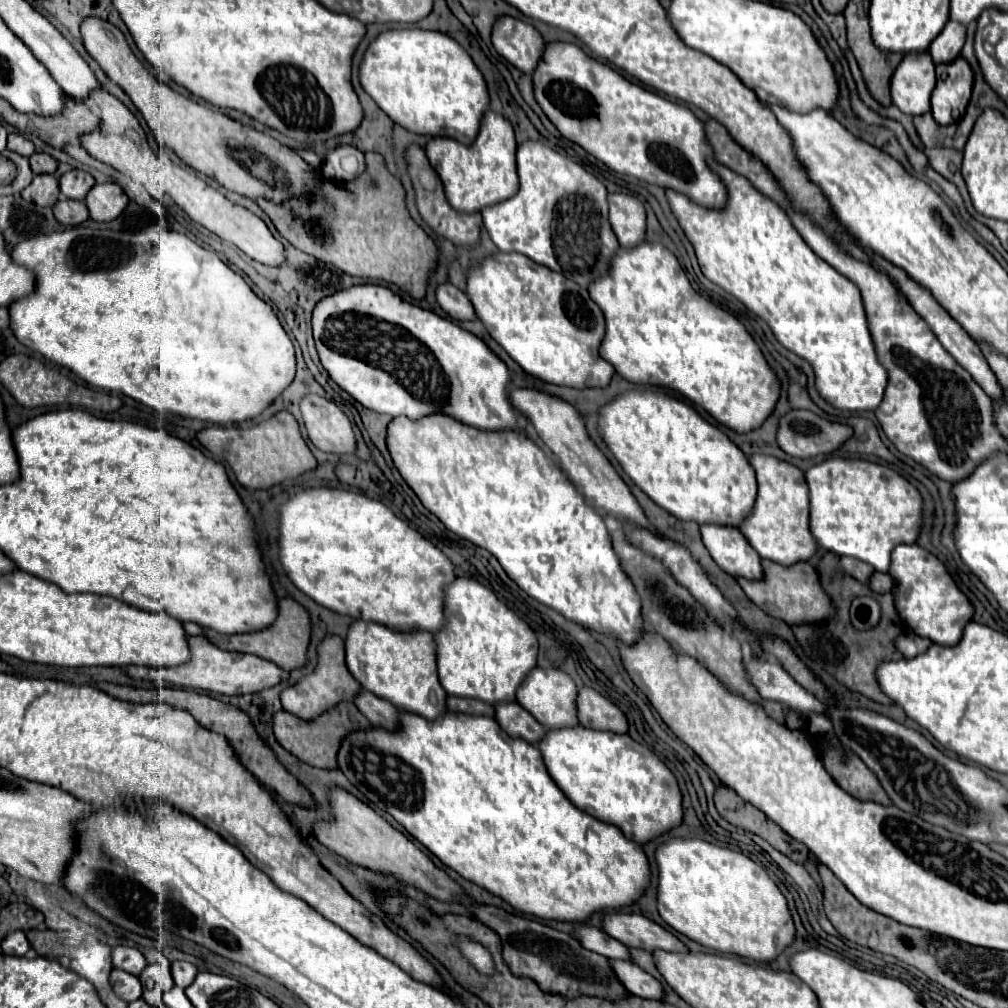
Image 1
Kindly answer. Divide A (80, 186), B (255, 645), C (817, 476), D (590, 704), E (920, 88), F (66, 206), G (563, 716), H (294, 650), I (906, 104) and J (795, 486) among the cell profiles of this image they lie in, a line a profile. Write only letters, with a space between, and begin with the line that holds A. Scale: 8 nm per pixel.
A
B H
C
D
E I
F
G
J

